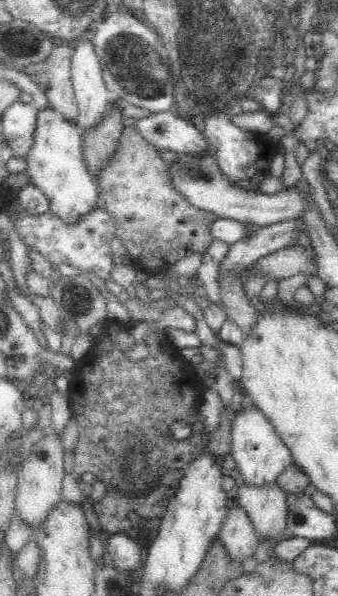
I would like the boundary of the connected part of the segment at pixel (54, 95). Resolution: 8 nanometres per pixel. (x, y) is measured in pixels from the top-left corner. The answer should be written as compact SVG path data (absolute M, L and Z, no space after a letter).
M54 40L48 59L37 64L29 63L23 71L46 94L53 111L73 123L78 117L78 106L70 79L72 45Z

